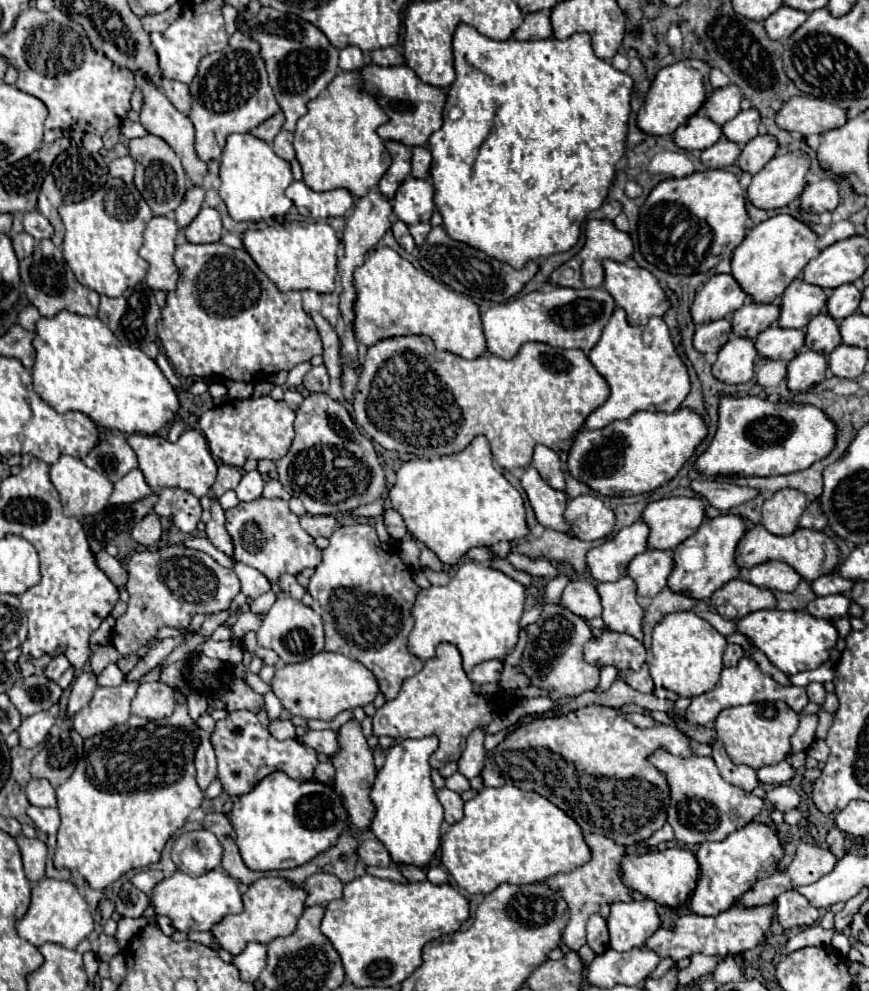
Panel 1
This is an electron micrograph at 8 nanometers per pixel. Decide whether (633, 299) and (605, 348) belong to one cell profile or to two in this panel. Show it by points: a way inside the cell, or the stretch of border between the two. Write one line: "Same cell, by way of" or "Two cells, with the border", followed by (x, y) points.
Two cells, with the border (617, 307), (621, 307), (627, 313), (627, 320), (628, 323), (630, 323), (630, 325), (646, 326), (652, 317), (662, 316)

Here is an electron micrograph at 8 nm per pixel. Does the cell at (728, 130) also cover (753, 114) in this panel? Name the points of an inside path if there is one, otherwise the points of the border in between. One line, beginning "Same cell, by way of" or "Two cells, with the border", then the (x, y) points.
Same cell, by way of (738, 122)

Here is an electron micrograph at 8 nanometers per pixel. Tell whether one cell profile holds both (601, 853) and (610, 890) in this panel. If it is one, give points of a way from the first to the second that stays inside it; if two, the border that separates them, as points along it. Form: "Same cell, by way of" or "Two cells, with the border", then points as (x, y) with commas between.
Same cell, by way of (597, 872)

